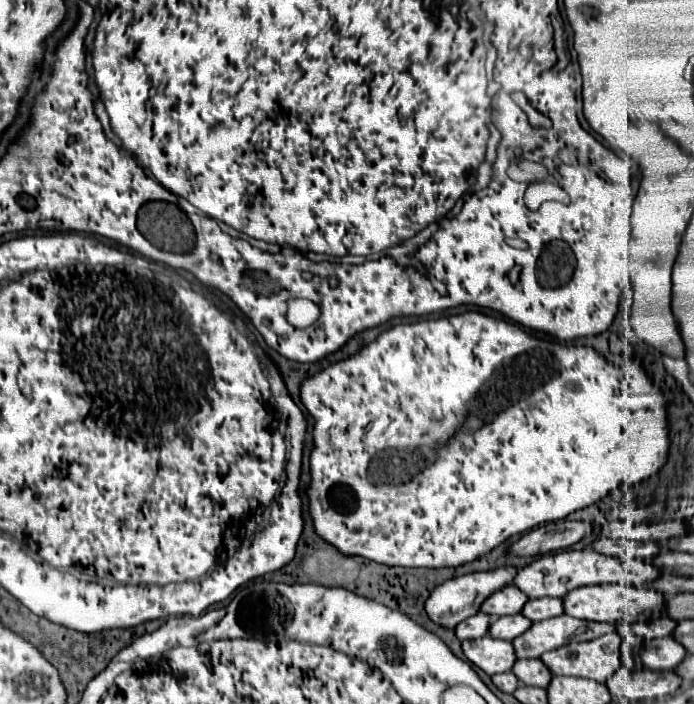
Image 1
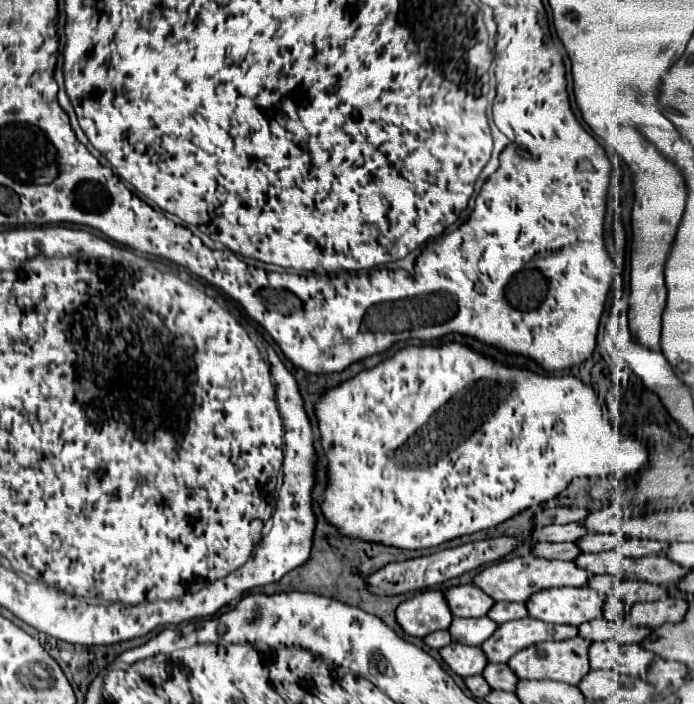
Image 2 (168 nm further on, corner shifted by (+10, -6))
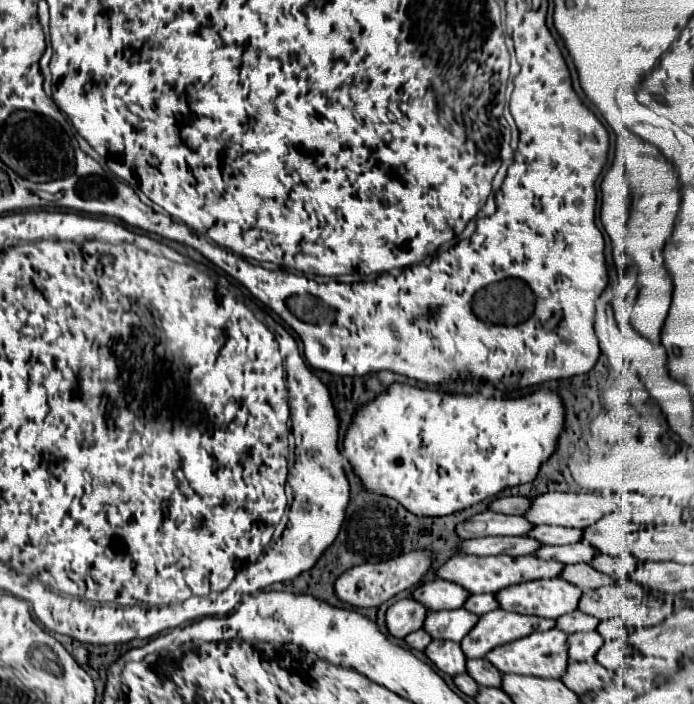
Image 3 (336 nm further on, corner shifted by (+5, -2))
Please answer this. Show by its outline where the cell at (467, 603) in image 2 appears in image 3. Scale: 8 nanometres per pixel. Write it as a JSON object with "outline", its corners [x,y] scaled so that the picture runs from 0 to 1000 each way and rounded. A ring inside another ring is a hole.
{"outline":[[[628,822],[605,831],[594,848],[608,859],[614,859],[620,868],[666,865],[677,848],[677,839],[671,839],[669,834],[657,834],[657,828]]]}

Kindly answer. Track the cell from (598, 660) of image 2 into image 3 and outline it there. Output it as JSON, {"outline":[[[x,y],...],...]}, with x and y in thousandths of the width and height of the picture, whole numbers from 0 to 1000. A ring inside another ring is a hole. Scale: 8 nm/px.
{"outline":[[[847,896],[847,899],[827,899],[821,902],[824,916],[818,922],[824,939],[850,939],[856,936],[856,925],[862,925],[862,919],[867,919],[870,908],[865,899],[859,896]]]}

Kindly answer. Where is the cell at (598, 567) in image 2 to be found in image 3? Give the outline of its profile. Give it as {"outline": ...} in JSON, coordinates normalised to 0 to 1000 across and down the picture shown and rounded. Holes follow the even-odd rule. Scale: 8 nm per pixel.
{"outline":[[[827,771],[827,774],[787,774],[772,786],[778,794],[798,794],[807,800],[850,800],[856,788],[865,788],[865,783],[856,783],[847,771]]]}

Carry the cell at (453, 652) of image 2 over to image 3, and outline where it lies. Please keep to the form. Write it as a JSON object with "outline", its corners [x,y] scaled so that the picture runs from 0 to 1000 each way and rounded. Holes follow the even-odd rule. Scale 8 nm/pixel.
{"outline":[[[622,911],[614,919],[614,933],[640,956],[660,959],[671,953],[671,930],[666,930],[666,919],[654,911]]]}

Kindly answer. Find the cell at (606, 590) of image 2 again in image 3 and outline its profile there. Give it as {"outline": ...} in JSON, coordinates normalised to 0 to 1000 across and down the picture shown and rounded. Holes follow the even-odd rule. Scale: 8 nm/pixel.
{"outline":[[[830,800],[830,803],[816,803],[810,820],[827,831],[833,831],[836,837],[847,839],[856,834],[867,834],[867,831],[879,831],[879,820],[867,817],[865,811],[859,811],[856,805],[850,805],[847,800]]]}

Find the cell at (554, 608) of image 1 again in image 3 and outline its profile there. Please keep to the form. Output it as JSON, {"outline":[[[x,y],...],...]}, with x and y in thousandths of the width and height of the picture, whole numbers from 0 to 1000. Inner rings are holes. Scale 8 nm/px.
{"outline":[[[680,845],[671,854],[671,865],[686,871],[686,874],[697,874],[700,868],[718,865],[718,854],[712,851],[712,845]]]}

